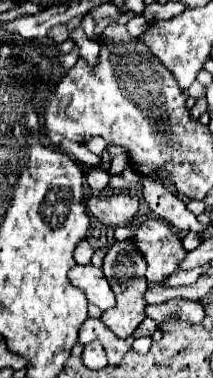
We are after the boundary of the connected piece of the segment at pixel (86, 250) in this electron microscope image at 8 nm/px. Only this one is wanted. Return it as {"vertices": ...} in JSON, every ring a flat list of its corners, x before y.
{"vertices":[[83,239,83,245,81,247,75,247,75,261,79,263,79,265,87,265,87,263,91,263,91,255,93,255,93,245,87,241,87,239]]}

